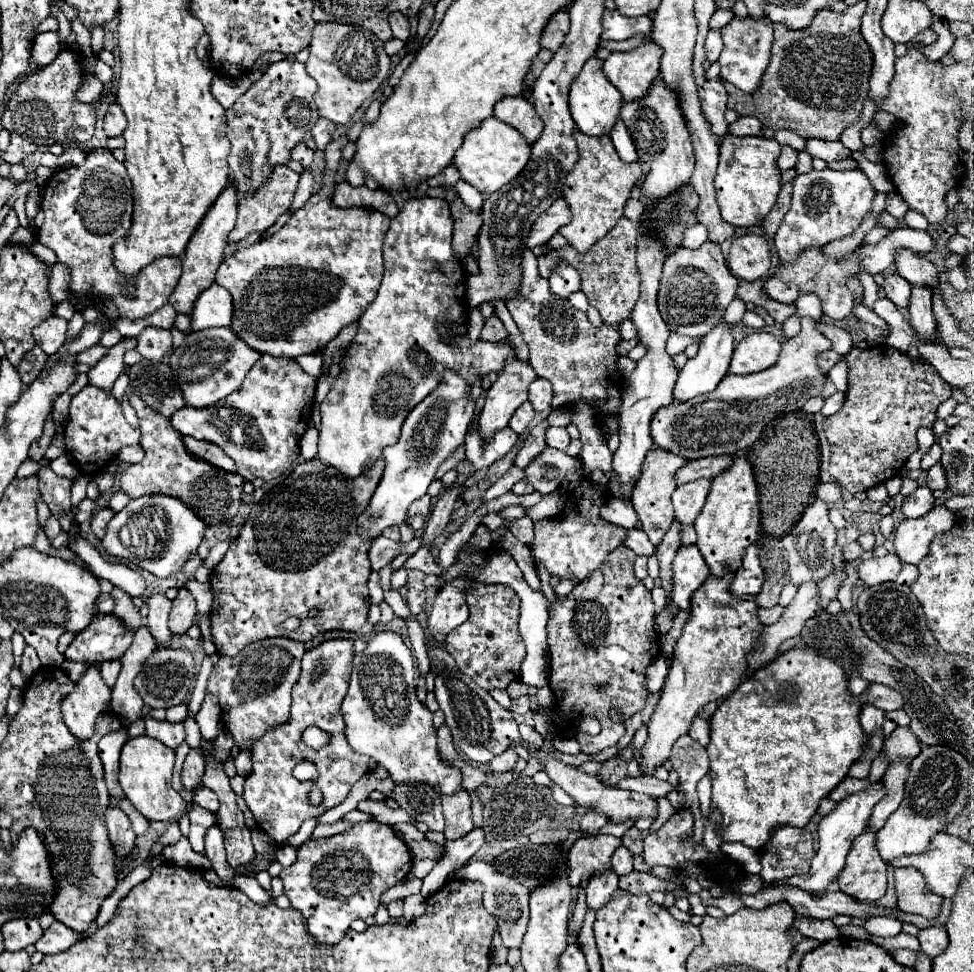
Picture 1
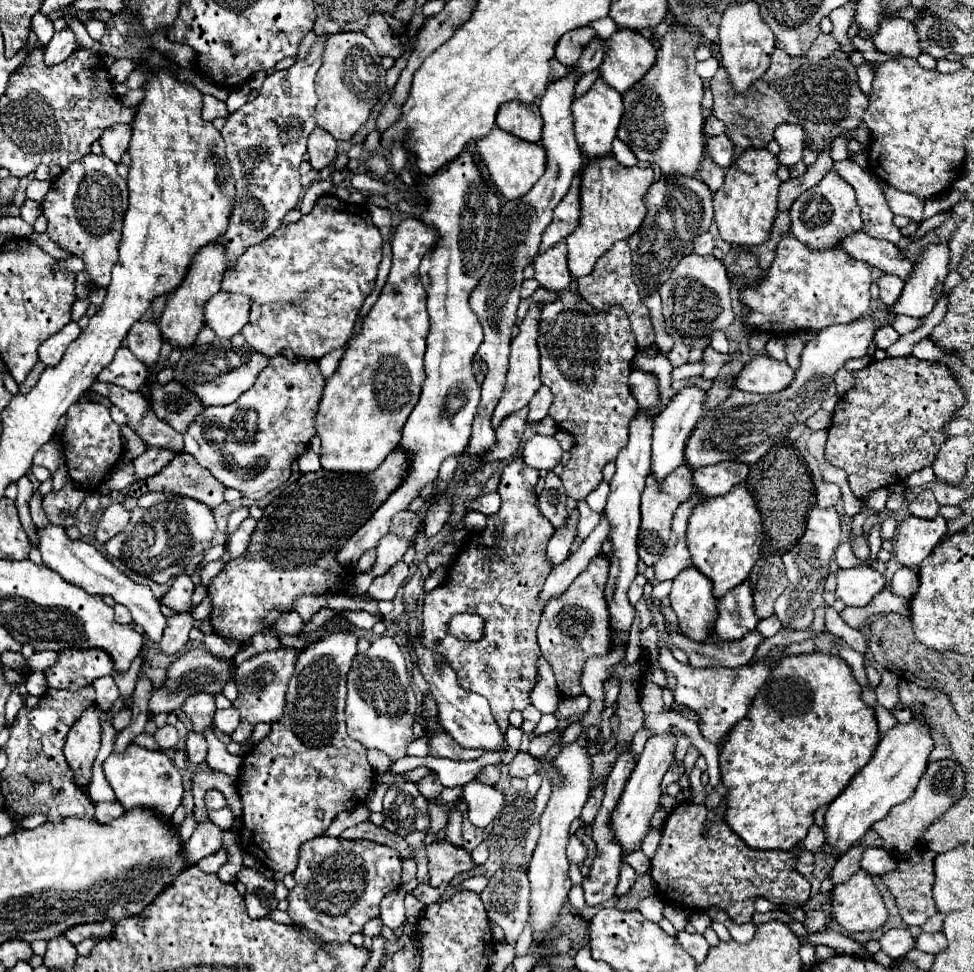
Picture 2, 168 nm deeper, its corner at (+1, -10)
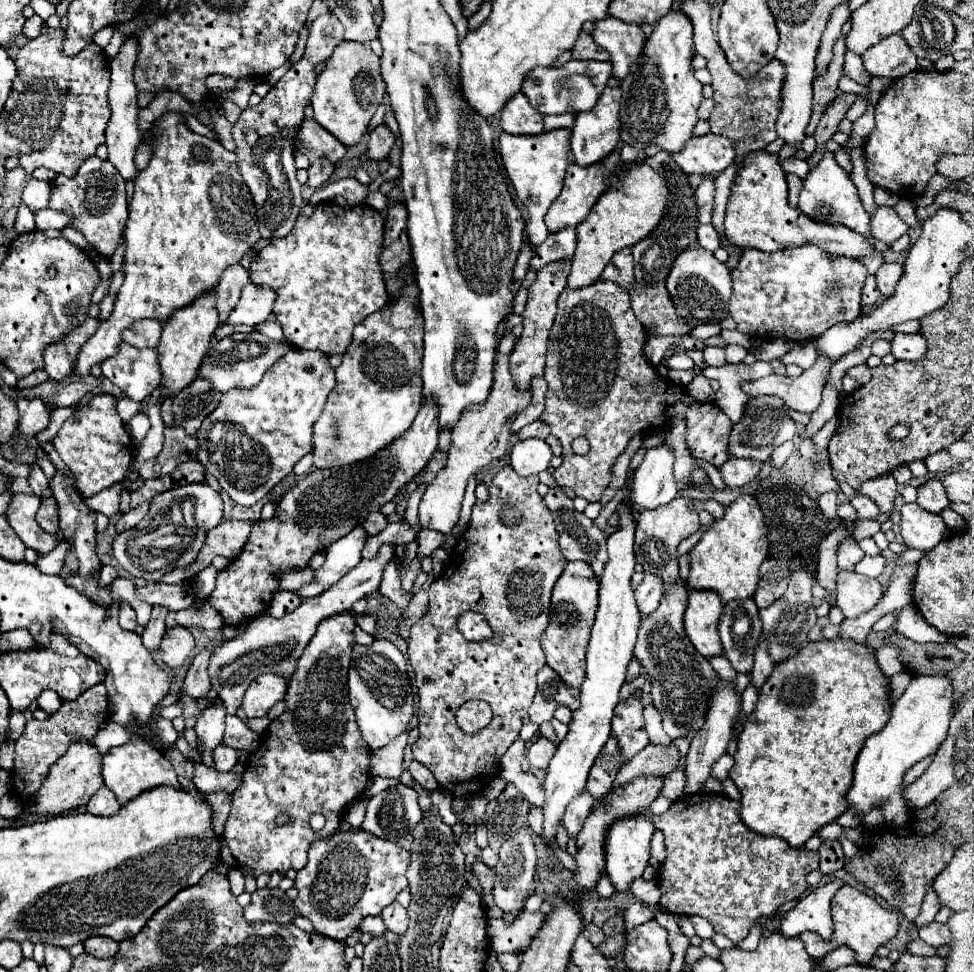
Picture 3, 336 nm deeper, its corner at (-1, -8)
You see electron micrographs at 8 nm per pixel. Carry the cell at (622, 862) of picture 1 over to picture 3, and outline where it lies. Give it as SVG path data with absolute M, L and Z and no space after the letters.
M637 878L635 882L631 882L629 892L631 892L633 896L637 896L637 898L639 898L641 902L645 902L645 904L657 904L659 898L661 898L661 892L659 892L659 886L657 886L655 880L645 882L645 880Z

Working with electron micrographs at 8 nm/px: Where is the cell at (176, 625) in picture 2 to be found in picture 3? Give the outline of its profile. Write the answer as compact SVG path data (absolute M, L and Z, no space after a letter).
M185 626L169 628L161 642L161 660L169 668L179 668L191 654L193 646L195 646L195 638L189 632L189 628Z

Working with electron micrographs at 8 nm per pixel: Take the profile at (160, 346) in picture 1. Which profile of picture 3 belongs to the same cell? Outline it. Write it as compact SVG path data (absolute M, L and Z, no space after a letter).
M139 320L127 332L123 332L123 340L135 348L157 348L161 338L161 322L159 320Z

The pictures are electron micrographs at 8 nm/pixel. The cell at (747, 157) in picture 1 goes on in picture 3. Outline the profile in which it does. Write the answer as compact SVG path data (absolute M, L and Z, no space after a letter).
M767 150L747 154L739 166L739 174L731 186L731 196L725 210L725 236L741 250L757 248L763 252L777 252L791 246L815 244L829 254L847 258L867 258L877 252L863 234L857 234L841 224L827 226L811 222L811 218L807 218L799 208L791 208L787 204L785 172L777 160L777 154L769 154Z

